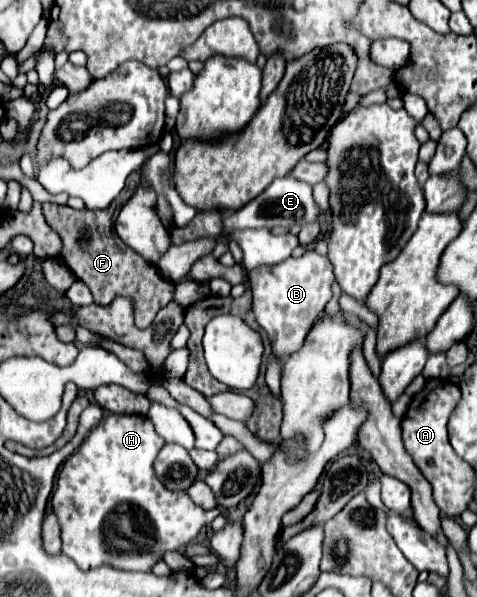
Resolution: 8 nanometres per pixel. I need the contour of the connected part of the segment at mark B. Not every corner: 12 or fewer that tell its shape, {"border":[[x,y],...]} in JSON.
{"border":[[308,249],[248,275],[272,357],[304,345],[336,281]]}

